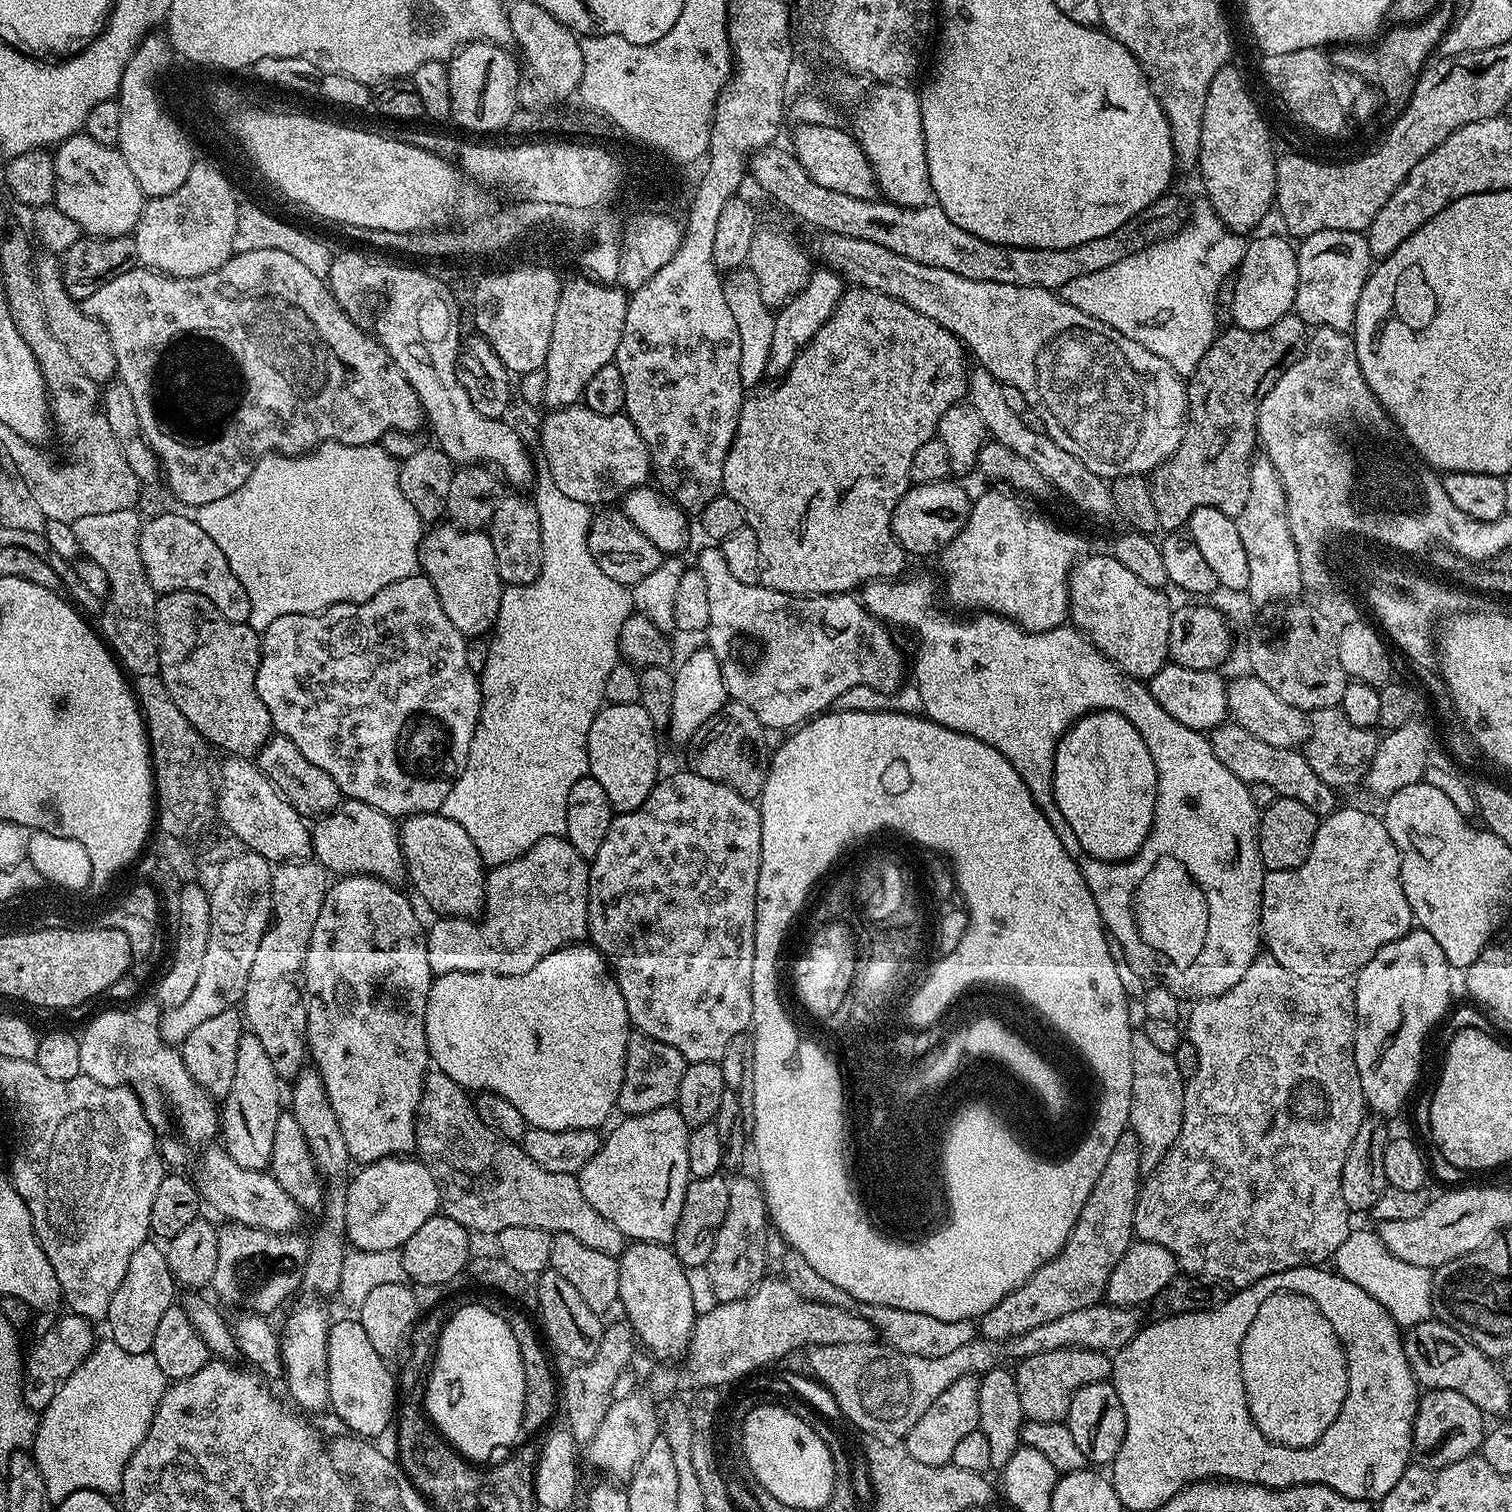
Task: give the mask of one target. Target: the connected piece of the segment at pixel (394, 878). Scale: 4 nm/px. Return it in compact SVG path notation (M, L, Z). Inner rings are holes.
M345 799L340 807L311 825L312 853L317 864L337 877L377 876L387 884L403 885L406 880L400 849L400 833L393 817L366 802Z

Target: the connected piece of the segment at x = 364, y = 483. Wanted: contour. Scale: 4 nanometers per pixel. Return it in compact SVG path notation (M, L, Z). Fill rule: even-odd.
M329 440L326 444L317 444L311 452L302 456L286 456L283 454L269 454L260 457L253 466L253 472L242 486L232 494L220 498L216 502L197 507L194 512L196 524L214 540L215 545L222 550L230 570L234 572L238 582L250 594L250 618L247 624L258 633L265 632L274 622L274 618L282 618L282 614L310 614L311 612L324 612L335 604L361 604L378 590L390 586L390 582L398 582L402 578L417 575L420 568L420 541L424 538L425 525L418 518L414 506L406 502L406 494L402 494L400 485L400 464L386 449L375 444L340 444L337 440Z

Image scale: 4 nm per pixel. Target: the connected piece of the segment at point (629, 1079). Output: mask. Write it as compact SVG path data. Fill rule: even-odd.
M633 1031L626 1042L626 1070L622 1078L622 1090L618 1094L617 1109L625 1117L645 1116L654 1110L662 1110L676 1104L676 1095L682 1082L682 1074L686 1061L674 1046L666 1046L666 1042L658 1042L658 1038L650 1038L644 1032Z

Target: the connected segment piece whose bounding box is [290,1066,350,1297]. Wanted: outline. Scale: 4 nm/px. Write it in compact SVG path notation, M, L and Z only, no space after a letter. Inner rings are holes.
M304 1067L295 1080L291 1081L290 1088L292 1088L290 1111L294 1114L298 1126L302 1126L302 1132L306 1134L306 1142L312 1151L317 1172L326 1181L322 1205L324 1217L320 1220L320 1229L317 1230L316 1237L311 1237L308 1246L303 1287L317 1292L320 1296L335 1297L340 1291L342 1262L346 1255L344 1231L346 1230L346 1194L350 1179L350 1171L348 1172L350 1157L346 1150L346 1142L342 1138L342 1126L338 1126L334 1106L330 1106L326 1086L315 1067Z

